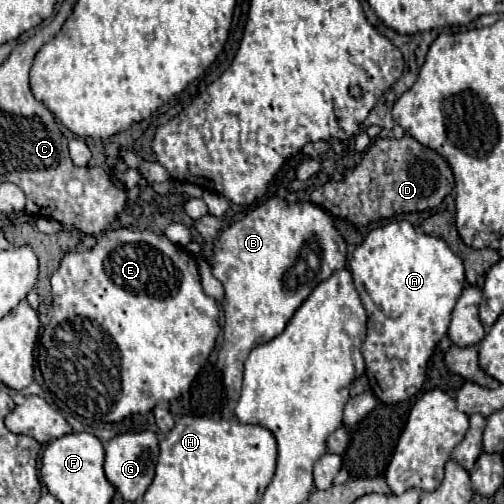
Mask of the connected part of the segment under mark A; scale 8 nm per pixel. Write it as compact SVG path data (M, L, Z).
M399 220L371 230L363 244L355 248L349 270L353 274L359 298L367 310L367 338L361 350L369 384L381 402L403 402L423 388L427 378L427 362L437 342L447 334L451 312L465 288L463 260L451 252L443 238L417 232L411 222Z

